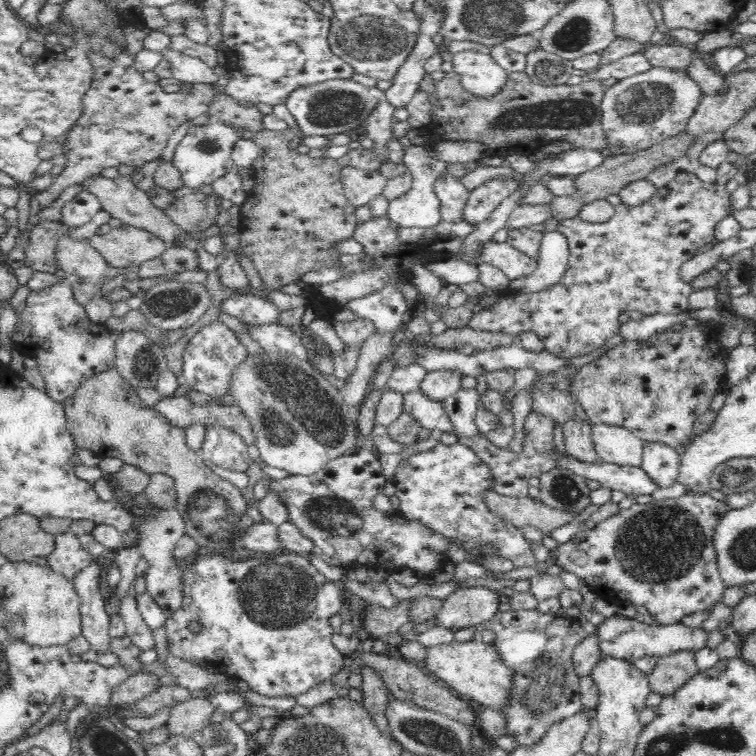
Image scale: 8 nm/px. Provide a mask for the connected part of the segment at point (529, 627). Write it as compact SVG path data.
M511 609L508 612L498 611L488 622L480 624L479 631L484 629L494 632L496 638L493 643L498 649L502 661L506 666L514 669L511 706L504 712L504 715L508 717L508 729L510 729L508 734L514 737L519 746L530 746L538 742L554 723L584 710L580 697L580 678L572 668L574 649L588 637L578 619L562 618L562 616L554 616L550 612L542 614L538 610Z

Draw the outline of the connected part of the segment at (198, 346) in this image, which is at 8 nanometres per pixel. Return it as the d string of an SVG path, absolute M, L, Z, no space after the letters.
M218 321L201 323L197 333L189 340L183 355L183 375L191 389L212 397L211 404L220 405L218 397L227 394L230 375L244 362L248 351L226 324Z

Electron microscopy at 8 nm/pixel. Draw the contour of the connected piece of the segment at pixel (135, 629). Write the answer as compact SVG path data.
M131 595L121 601L119 616L124 620L126 635L131 642L142 650L152 650L156 646L151 630L136 607L136 598Z

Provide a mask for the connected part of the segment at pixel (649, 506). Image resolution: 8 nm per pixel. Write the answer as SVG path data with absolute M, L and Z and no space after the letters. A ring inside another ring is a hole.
M686 491L677 499L653 499L646 504L634 503L630 508L620 510L620 512L606 518L606 520L598 522L594 528L588 528L588 530L578 532L573 539L559 544L556 550L551 552L550 556L552 556L557 566L562 567L564 571L576 574L596 595L604 598L608 596L610 598L619 598L622 602L630 602L634 607L645 606L648 609L648 614L654 616L659 624L678 624L684 616L690 616L690 614L696 614L702 610L710 610L710 608L714 608L714 604L718 600L723 600L723 594L725 592L724 583L722 583L720 573L718 573L718 559L716 559L716 551L714 551L712 537L715 526L719 524L719 520L723 518L728 510L728 506L723 501L716 500L709 494L696 494L689 491Z

